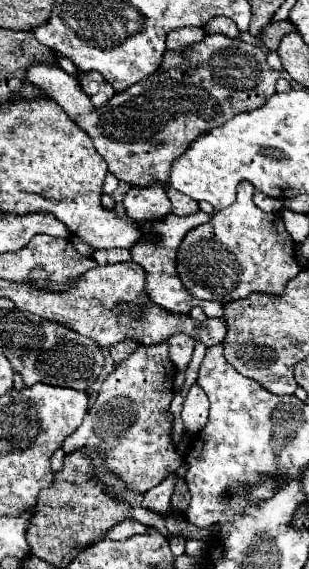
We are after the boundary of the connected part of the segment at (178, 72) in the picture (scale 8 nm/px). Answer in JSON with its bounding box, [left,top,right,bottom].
[26,33,280,187]

